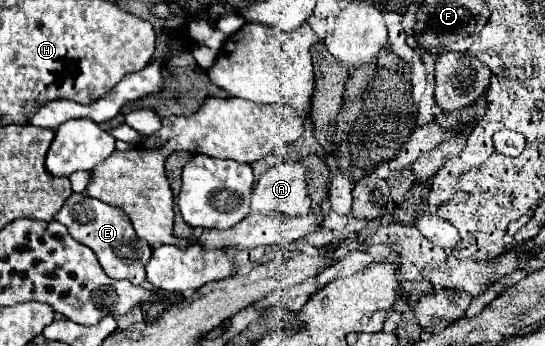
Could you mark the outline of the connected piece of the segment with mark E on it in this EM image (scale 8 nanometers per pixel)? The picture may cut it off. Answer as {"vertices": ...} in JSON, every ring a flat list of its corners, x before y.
{"vertices":[[81,192,73,194,63,204,63,208,55,214,55,220,65,224,77,242,89,246,97,254,103,270,111,278,129,280,133,284,141,284,145,280,145,264,151,258,151,248,147,242,135,238,133,226,129,224,129,218,125,216,125,212,121,212,121,208,113,208,113,204,105,204]]}

